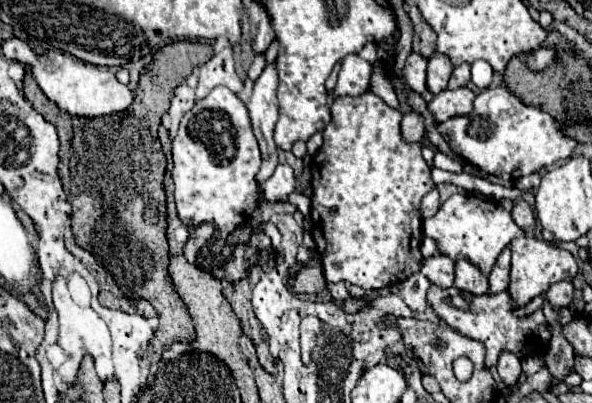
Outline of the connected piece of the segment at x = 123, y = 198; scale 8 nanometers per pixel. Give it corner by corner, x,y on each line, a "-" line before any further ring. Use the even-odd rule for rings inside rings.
179,42
169,46
167,54
161,56
161,52
165,52
165,48
161,48
153,58
153,74
149,68
141,76
129,112
117,112
101,118
75,116
73,126
72,117
67,112
61,112
45,94
41,94
29,70
23,78
23,94
29,104
57,128
61,156
69,154
71,146
71,156
69,160
65,158
65,166
59,166
59,176
73,206
71,226
75,242
91,252
95,260
115,278
125,298
145,298
159,314
159,330
149,346
149,362
153,366
161,362
161,354
169,350
171,344
195,340
191,316
167,274
167,200
163,190
167,160
159,144
157,128
161,124
161,116
169,110
175,88
191,74
191,70
185,72
177,66
183,62
185,68
193,68
197,58
203,66
213,58
213,46
201,42
-
169,56
183,56
183,60
169,60

